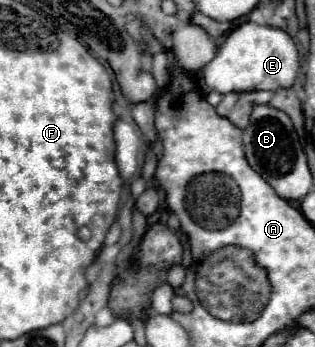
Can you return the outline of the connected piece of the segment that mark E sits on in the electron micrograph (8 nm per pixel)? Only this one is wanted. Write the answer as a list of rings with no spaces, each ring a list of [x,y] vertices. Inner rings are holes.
[[[243,23],[235,27],[221,49],[217,51],[215,59],[205,67],[205,83],[209,89],[219,93],[249,93],[259,89],[275,91],[279,87],[291,87],[299,75],[299,55],[295,49],[293,39],[275,27],[257,25],[257,23]]]

